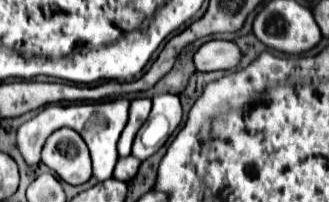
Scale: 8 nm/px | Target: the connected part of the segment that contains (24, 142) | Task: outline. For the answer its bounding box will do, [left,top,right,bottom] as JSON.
[18,99,126,181]

